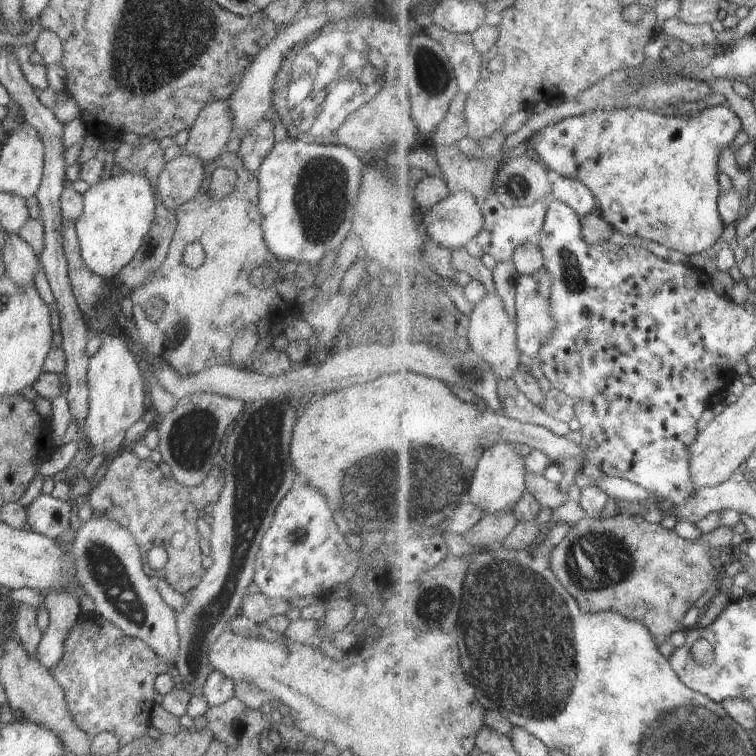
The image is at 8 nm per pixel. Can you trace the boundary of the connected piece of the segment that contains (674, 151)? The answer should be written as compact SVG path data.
M717 105L699 112L699 116L690 119L688 116L666 116L650 109L641 109L640 107L618 107L615 109L593 109L590 112L580 116L568 117L560 124L546 129L534 139L530 140L529 153L534 154L542 160L550 169L556 171L558 176L566 175L586 183L592 189L592 192L599 203L599 210L605 216L605 219L615 228L616 231L623 232L625 235L641 237L647 240L656 241L665 247L679 250L687 255L706 252L710 248L718 245L720 239L724 238L724 222L720 212L720 199L723 195L723 187L718 180L719 158L721 152L738 138L742 132L742 118L736 114L736 111L729 105Z

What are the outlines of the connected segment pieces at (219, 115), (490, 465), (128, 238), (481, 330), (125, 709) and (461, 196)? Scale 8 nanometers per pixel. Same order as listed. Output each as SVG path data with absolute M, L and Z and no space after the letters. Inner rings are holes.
M214 99L200 109L195 123L189 128L189 137L185 144L188 155L197 156L202 162L214 161L220 153L226 150L226 143L234 137L235 124L228 99Z
M500 442L491 446L482 460L479 462L479 468L475 474L475 480L472 483L471 490L467 500L480 505L488 513L497 513L500 511L514 512L515 506L527 491L527 460L520 454L518 443Z
M124 171L108 178L101 177L89 186L82 198L83 213L74 224L80 254L94 274L110 282L132 260L143 239L147 238L155 219L157 196L144 175Z
M500 293L489 294L478 303L471 316L469 342L468 349L474 349L488 366L494 367L498 379L515 377L523 368L520 363L522 352L518 348L518 326Z
M80 613L74 624L67 630L63 644L63 655L49 670L52 678L64 691L66 708L74 722L90 738L98 733L112 733L118 739L119 746L149 734L151 712L153 709L155 678L174 669L170 661L161 659L145 642L126 636L120 628L106 620L102 615Z
M456 191L443 200L440 204L429 210L423 211L422 224L426 228L428 236L436 242L443 244L452 250L468 246L472 240L476 240L487 226L487 216L483 211L482 201L470 191Z

